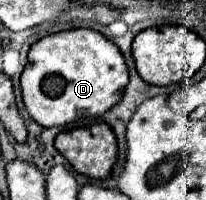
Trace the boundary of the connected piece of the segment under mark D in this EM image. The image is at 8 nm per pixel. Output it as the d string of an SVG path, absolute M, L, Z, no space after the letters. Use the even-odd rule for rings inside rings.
M91 28L41 38L31 46L27 66L21 74L25 108L43 128L67 126L83 118L99 118L121 100L127 84L127 66L119 48Z

